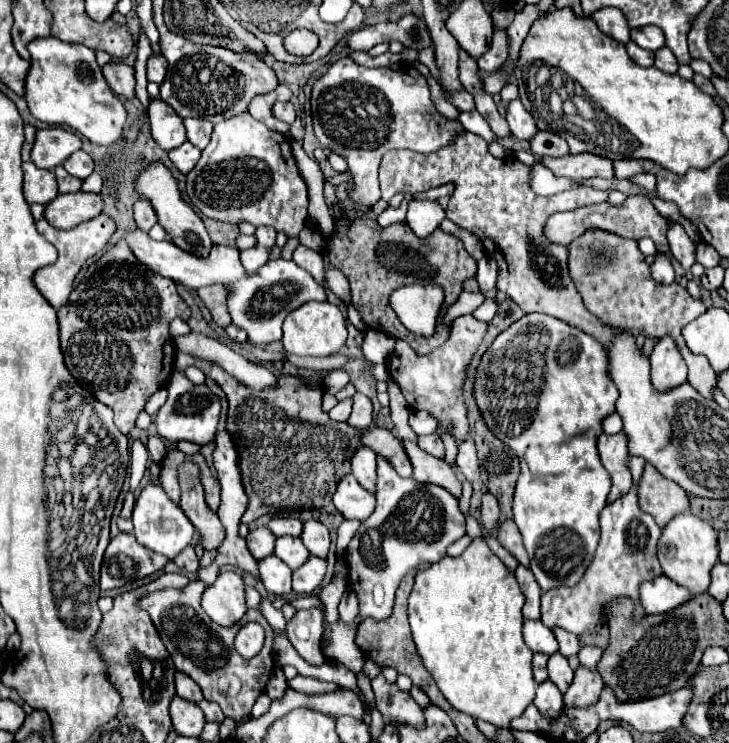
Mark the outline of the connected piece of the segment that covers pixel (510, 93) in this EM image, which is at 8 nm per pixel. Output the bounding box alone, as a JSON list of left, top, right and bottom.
[500,82,518,110]

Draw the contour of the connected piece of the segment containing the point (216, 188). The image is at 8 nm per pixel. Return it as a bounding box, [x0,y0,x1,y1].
[187,112,307,238]

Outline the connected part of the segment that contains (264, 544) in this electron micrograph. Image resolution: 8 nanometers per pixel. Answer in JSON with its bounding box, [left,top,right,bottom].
[247,526,275,560]

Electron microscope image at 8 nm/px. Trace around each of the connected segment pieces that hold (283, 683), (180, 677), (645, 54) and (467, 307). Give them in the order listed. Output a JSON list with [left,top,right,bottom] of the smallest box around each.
[[265,666,287,700],[175,672,203,704],[627,42,653,66],[445,292,485,324]]

